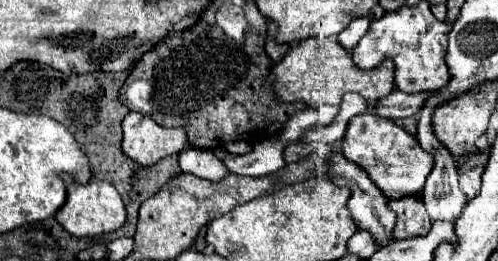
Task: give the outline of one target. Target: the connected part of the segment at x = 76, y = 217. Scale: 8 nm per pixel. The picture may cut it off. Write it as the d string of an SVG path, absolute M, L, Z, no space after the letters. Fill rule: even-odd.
M63 176L67 184L67 202L65 206L55 214L57 222L73 236L101 236L113 230L119 230L125 224L127 212L123 206L123 200L119 192L109 184L101 180L91 180L89 184L79 184L71 176Z

